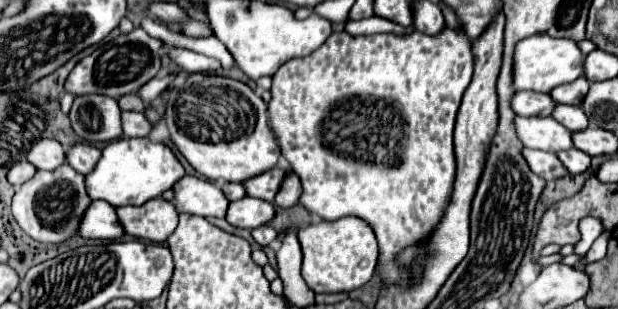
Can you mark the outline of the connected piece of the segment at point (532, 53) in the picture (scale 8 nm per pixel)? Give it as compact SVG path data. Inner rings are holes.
M535 34L515 44L513 52L513 88L549 92L559 84L567 84L581 76L583 54L573 40L553 38L547 34Z

